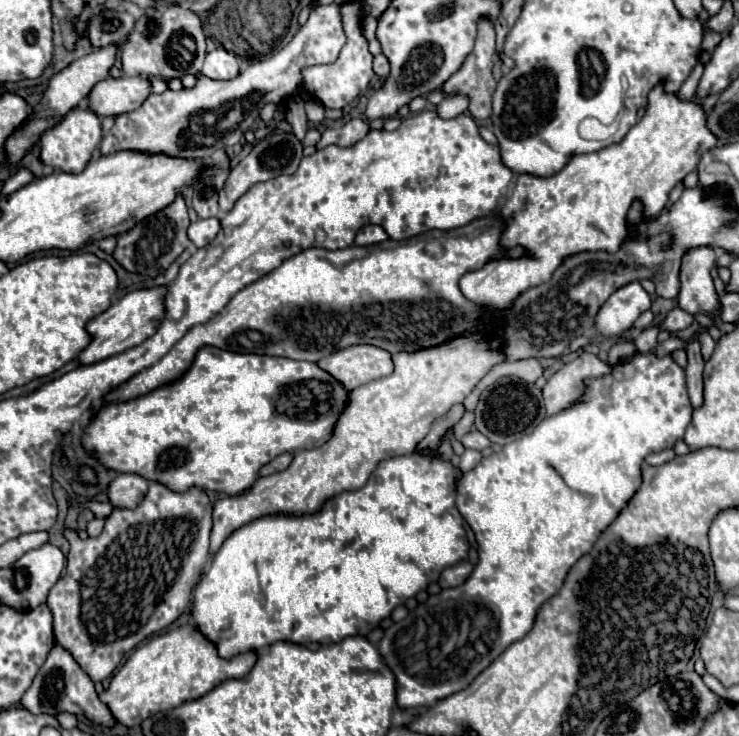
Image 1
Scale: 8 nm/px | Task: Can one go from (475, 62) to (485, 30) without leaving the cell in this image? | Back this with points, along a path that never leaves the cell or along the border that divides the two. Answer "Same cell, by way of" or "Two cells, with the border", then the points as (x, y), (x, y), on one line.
Same cell, by way of (481, 54)

